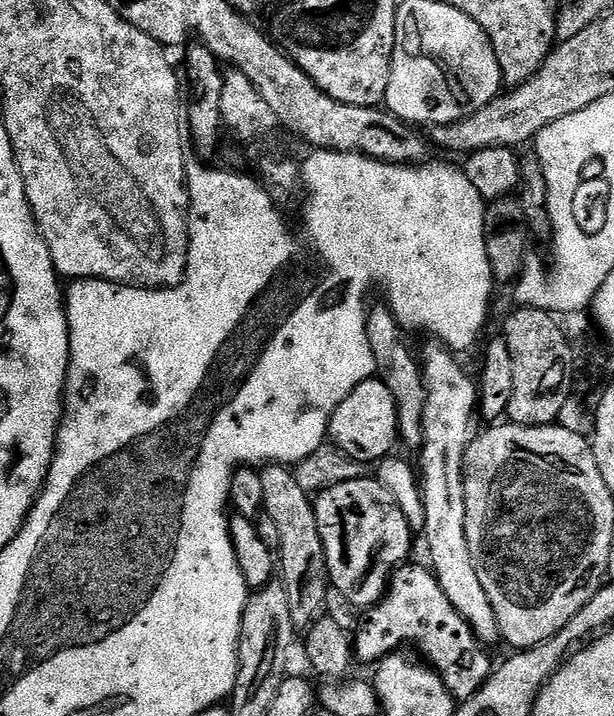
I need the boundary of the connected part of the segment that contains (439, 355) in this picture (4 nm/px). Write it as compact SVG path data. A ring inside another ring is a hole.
M428 342L422 355L422 371L424 373L424 390L427 393L424 402L424 444L420 447L418 459L418 481L424 503L423 539L428 539L428 556L432 559L431 571L442 586L446 598L450 598L450 606L466 618L470 630L480 639L481 644L492 646L495 640L501 639L498 618L494 608L490 606L490 598L486 598L486 590L482 590L482 582L478 582L478 573L474 571L474 558L470 558L470 546L466 546L466 498L464 497L464 455L474 439L472 432L472 416L478 412L478 388L464 368L456 360L449 349L439 342Z

